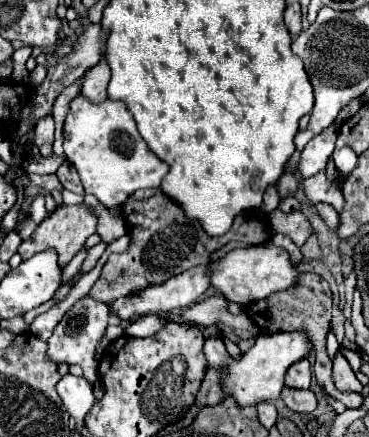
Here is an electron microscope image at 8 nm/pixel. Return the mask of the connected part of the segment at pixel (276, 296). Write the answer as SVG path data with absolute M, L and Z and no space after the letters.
M301 273L297 277L295 285L291 285L289 289L285 289L281 293L273 293L259 303L247 305L245 313L259 327L259 333L277 333L277 331L303 331L303 333L307 333L307 337L313 343L313 349L317 353L313 372L317 375L319 385L323 385L327 389L327 393L331 395L333 359L327 355L327 347L325 347L325 339L327 339L329 323L331 323L331 289L329 289L329 283L321 275Z

